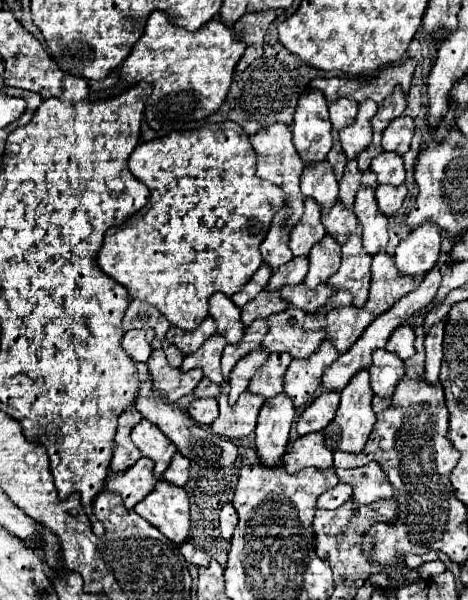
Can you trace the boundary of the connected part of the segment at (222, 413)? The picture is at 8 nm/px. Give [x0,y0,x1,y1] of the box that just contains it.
[211,392,265,440]

